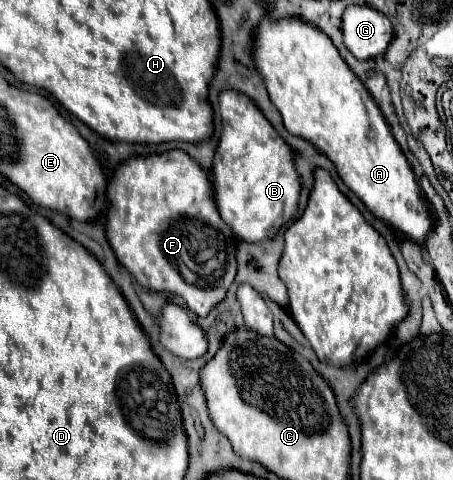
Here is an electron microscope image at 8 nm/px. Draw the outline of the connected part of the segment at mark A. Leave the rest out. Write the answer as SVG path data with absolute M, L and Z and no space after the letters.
M263 20L253 40L253 58L265 80L271 102L279 108L283 116L285 128L291 134L303 136L305 140L315 144L335 164L345 186L349 186L359 196L359 200L367 206L367 210L375 218L391 224L393 228L403 232L409 240L423 242L429 230L433 228L427 198L419 188L417 178L413 176L413 168L409 166L405 154L395 142L391 128L385 124L379 106L375 104L363 82L355 76L355 72L351 72L347 62L341 58L331 38L327 38L327 34L323 34L319 28L303 20L279 20L279 22Z

